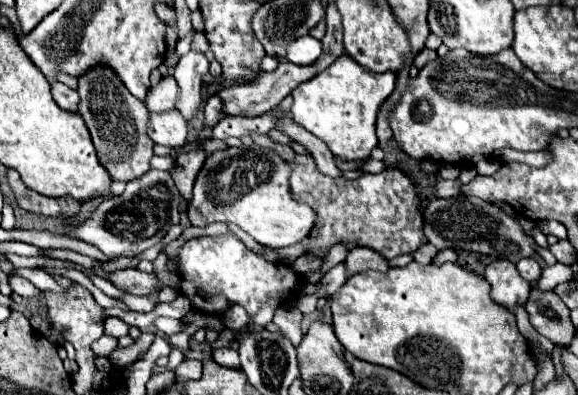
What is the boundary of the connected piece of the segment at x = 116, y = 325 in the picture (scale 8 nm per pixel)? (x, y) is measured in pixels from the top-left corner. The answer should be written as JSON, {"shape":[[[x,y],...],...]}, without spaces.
{"shape":[[[107,318],[107,320],[105,320],[105,332],[107,332],[109,336],[115,336],[115,338],[127,336],[129,324],[125,324],[125,322],[119,320],[119,318]]]}

